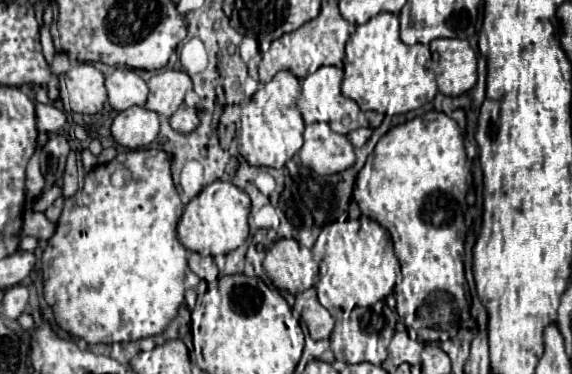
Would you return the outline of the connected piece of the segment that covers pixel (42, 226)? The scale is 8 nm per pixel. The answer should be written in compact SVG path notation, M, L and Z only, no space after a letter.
M40 211L24 213L22 235L32 235L32 237L36 237L44 245L54 235L54 229L56 229L56 225L50 223L44 213L40 213Z

